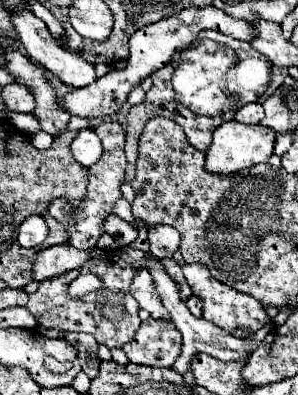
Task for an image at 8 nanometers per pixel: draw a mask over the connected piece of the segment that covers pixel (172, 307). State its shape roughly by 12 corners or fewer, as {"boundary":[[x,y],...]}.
{"boundary":[[148,255],[162,305],[184,335],[172,369],[184,375],[196,353],[220,361],[244,359],[270,333],[236,339],[188,311],[178,285]]}

